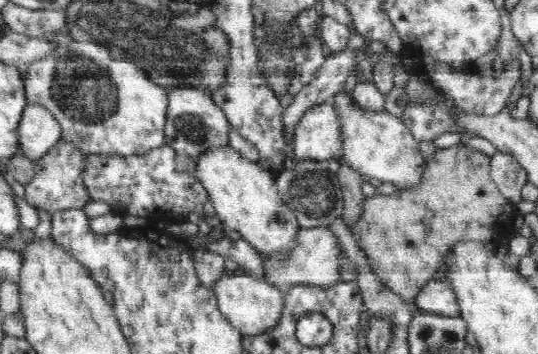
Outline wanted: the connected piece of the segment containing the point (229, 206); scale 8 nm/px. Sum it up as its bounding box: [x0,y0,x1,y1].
[193,143,300,254]

